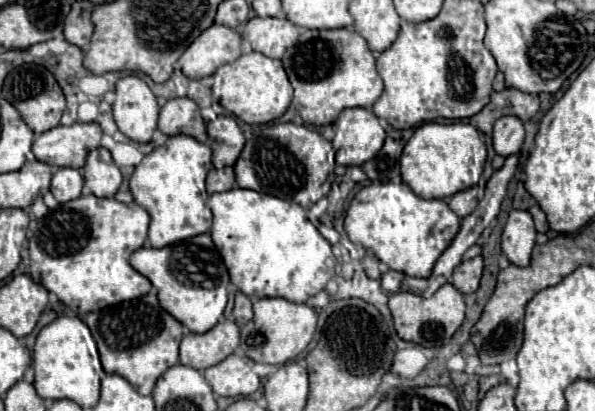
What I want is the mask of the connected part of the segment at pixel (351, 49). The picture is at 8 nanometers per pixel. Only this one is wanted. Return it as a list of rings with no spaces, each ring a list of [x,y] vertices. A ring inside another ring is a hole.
[[[304,29],[300,33],[296,47],[286,51],[286,55],[282,57],[282,63],[288,73],[290,83],[294,87],[292,107],[298,111],[302,121],[308,125],[316,125],[316,127],[330,125],[340,115],[340,111],[346,107],[370,109],[384,91],[384,83],[376,71],[376,57],[368,49],[368,45],[364,51],[364,37],[358,35],[354,29],[324,29],[324,31]]]

